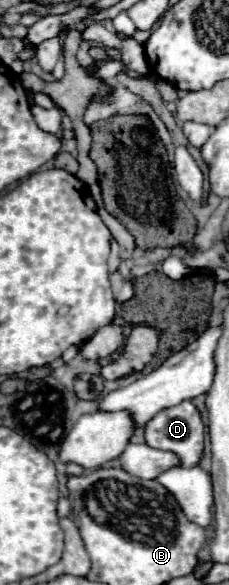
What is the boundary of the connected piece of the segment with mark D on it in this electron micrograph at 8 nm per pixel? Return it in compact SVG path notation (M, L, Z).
M184 400L178 406L166 408L160 414L156 414L156 418L152 418L146 424L146 444L158 450L174 452L180 460L180 466L184 468L198 466L204 454L204 422L192 400Z

